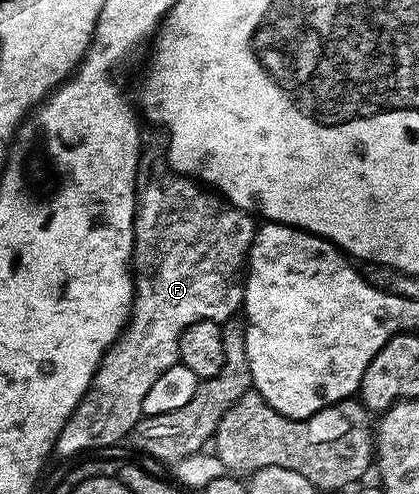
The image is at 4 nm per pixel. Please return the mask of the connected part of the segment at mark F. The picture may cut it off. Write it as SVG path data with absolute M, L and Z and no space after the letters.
M146 146L141 153L141 165L137 172L137 216L133 222L133 262L131 264L131 274L133 277L133 310L129 317L129 322L125 324L121 336L117 342L105 352L101 363L97 366L97 371L93 374L91 385L87 389L87 393L79 401L79 405L75 409L75 413L71 413L71 417L67 421L67 425L63 425L63 429L57 438L55 448L56 454L62 455L63 458L69 459L72 455L77 455L80 451L83 453L97 453L100 447L113 447L121 438L128 436L132 432L136 423L141 422L143 418L143 397L147 397L147 392L151 390L151 385L155 385L155 380L162 373L167 373L167 369L171 369L179 362L179 341L181 334L191 325L195 325L199 321L211 321L212 323L222 324L226 319L234 318L242 310L245 302L245 277L247 274L247 260L249 250L253 244L253 232L255 230L255 219L248 211L241 211L233 204L228 203L220 195L212 190L206 189L198 180L190 179L187 175L178 175L172 170L163 158L163 151L157 147Z

